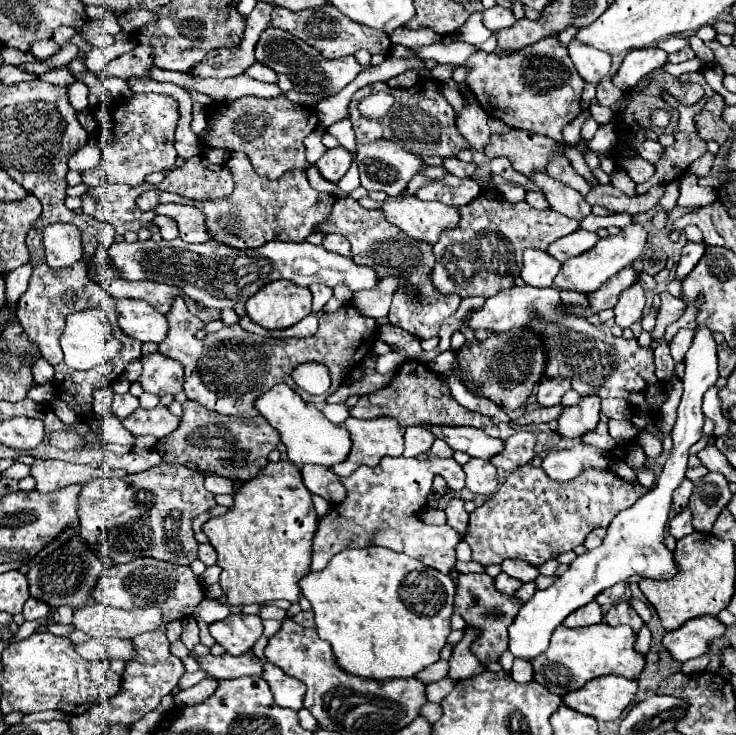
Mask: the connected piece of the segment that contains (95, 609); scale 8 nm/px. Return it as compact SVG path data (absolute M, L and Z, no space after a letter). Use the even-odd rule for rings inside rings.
M92 604L74 610L72 626L88 636L116 636L134 638L144 632L152 632L162 624L160 608L136 608L120 610L106 604Z

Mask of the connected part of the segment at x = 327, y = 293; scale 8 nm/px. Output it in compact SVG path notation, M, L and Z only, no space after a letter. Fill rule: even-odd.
M312 284L312 286L310 286L310 292L312 292L312 296L314 296L314 300L312 300L312 312L316 314L316 312L320 312L320 310L324 308L324 304L330 300L332 288L328 288L328 286L324 286L324 284Z

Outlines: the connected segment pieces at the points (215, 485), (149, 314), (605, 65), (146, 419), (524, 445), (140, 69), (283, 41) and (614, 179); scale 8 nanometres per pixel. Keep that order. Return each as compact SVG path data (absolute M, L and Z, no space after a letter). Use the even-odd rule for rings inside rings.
M208 474L208 476L206 476L206 488L208 488L212 494L234 494L234 484L232 484L232 480L222 478L222 476L212 476L212 474Z
M116 300L120 330L140 342L156 342L160 344L168 334L166 316L162 316L156 308L152 308L144 300Z
M576 38L568 44L568 52L584 82L598 84L610 70L610 54L600 52L588 44L580 44Z
M158 404L152 410L138 408L128 418L124 418L122 424L126 430L130 430L136 436L138 434L152 434L156 438L164 438L180 424L180 418L174 416L166 406Z
M516 432L504 440L504 452L500 452L500 456L492 456L490 462L496 468L512 472L534 458L534 442L536 436L532 432Z
M138 44L132 52L114 58L106 70L108 74L118 76L122 80L128 80L130 76L148 76L148 70L152 68L152 60L154 60L154 50Z
M268 26L260 34L260 40L256 44L254 56L256 56L256 62L270 66L276 74L286 74L292 80L294 88L296 90L304 90L304 92L320 92L320 88L322 88L326 92L338 94L348 82L352 82L364 70L356 62L354 56L344 56L344 58L338 58L338 60L326 60L312 46L304 44L296 36L292 36L292 34L284 32L284 30L278 30L274 26Z
M614 168L614 170L612 170L612 174L610 174L610 184L612 184L614 188L622 190L624 194L634 196L634 188L636 188L636 184L630 180L630 176L628 176L626 172L622 172L622 170Z

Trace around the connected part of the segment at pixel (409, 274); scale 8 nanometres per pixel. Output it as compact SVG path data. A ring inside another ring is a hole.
M338 198L334 202L334 208L328 216L328 220L324 224L318 224L314 228L314 232L322 232L322 234L342 234L350 244L352 244L352 260L360 266L368 266L368 268L376 268L376 274L380 274L380 278L386 278L386 276L400 276L406 280L404 286L400 286L398 290L404 290L404 288L416 288L416 290L436 290L432 286L432 268L434 268L434 254L432 254L432 244L428 242L422 242L422 240L412 240L410 236L404 236L404 232L400 232L396 226L392 226L382 210L366 210L362 208L354 198Z

